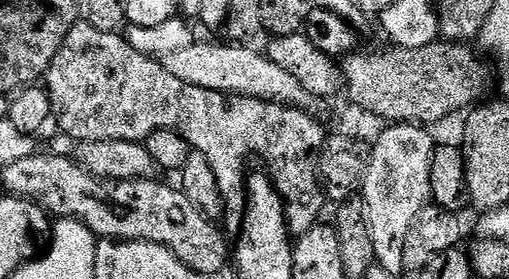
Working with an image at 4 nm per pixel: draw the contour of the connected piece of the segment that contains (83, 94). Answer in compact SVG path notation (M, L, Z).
M77 22L69 30L69 34L64 38L61 50L57 50L57 54L53 58L53 62L49 66L45 77L45 89L47 91L48 97L51 100L51 110L53 113L54 123L57 122L60 130L69 138L75 140L74 143L89 143L89 142L107 142L107 141L137 141L143 142L148 136L153 134L155 131L161 130L172 130L177 132L184 141L191 147L194 151L200 152L206 156L209 166L211 166L211 171L215 175L215 180L219 178L219 172L239 172L239 176L249 174L249 166L247 165L247 160L251 160L256 157L257 148L243 148L241 146L241 140L239 140L239 132L243 130L245 126L245 120L147 120L147 112L143 112L143 108L147 108L147 72L155 72L158 63L155 62L143 62L140 63L137 68L133 69L131 76L129 73L123 69L123 60L127 64L140 63L141 57L130 44L127 43L126 39L122 35L116 34L114 32L102 32L101 30L94 29L93 26L86 24L84 22Z

